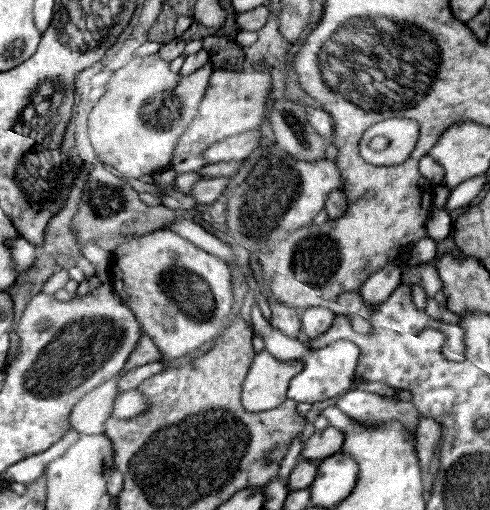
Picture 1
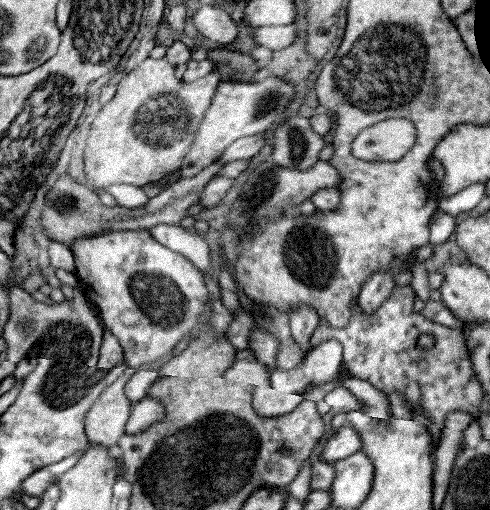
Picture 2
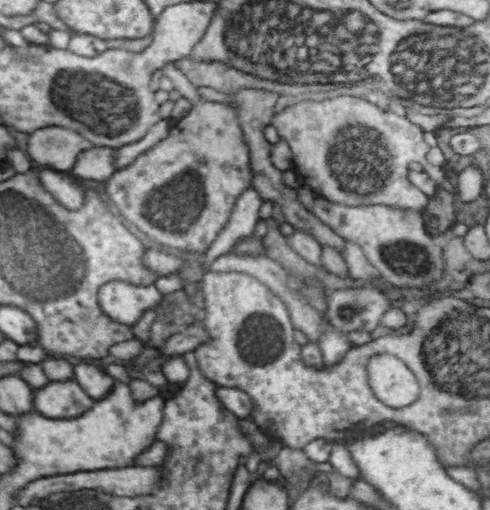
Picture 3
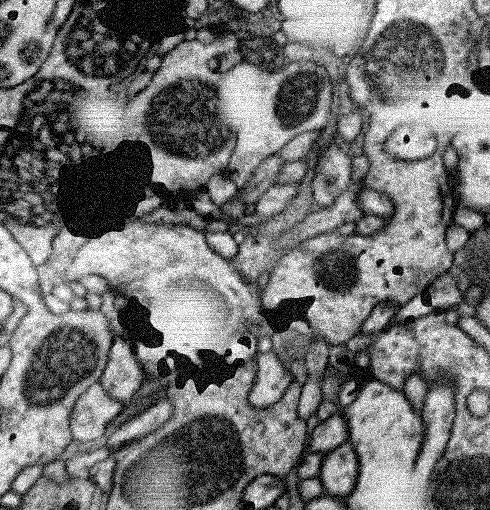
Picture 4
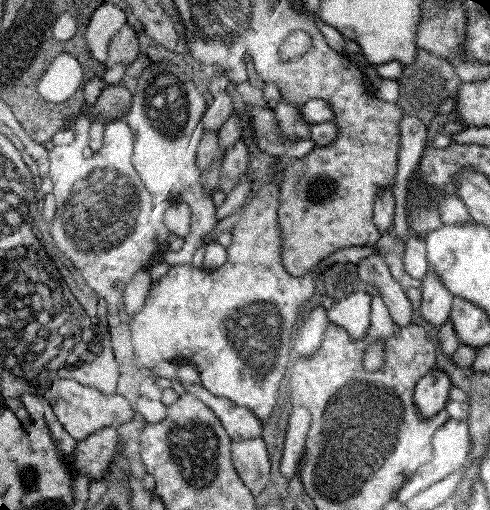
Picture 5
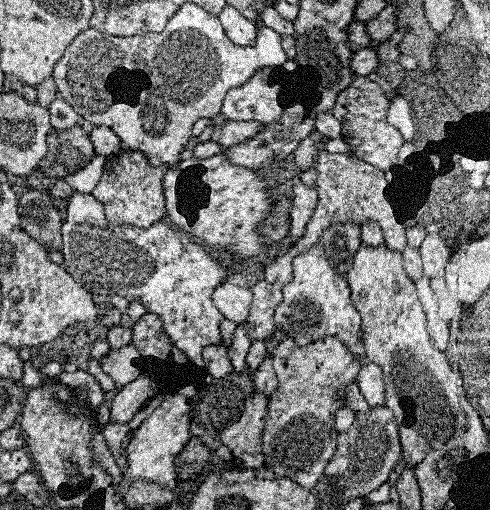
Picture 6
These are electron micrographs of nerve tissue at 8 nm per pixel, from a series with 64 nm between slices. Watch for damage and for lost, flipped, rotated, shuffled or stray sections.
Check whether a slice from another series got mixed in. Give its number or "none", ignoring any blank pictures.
6

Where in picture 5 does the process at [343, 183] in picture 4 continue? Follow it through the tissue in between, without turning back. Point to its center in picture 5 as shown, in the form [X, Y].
[270, 140]

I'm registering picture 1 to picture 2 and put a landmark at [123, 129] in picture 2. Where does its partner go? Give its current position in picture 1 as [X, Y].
[125, 120]

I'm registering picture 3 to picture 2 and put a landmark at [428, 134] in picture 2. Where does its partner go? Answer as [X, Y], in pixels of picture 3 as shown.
[408, 415]

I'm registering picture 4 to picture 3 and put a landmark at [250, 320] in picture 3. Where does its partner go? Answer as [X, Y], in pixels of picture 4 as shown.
[314, 274]

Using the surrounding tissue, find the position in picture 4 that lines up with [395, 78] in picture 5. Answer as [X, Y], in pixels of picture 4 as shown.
[469, 235]

